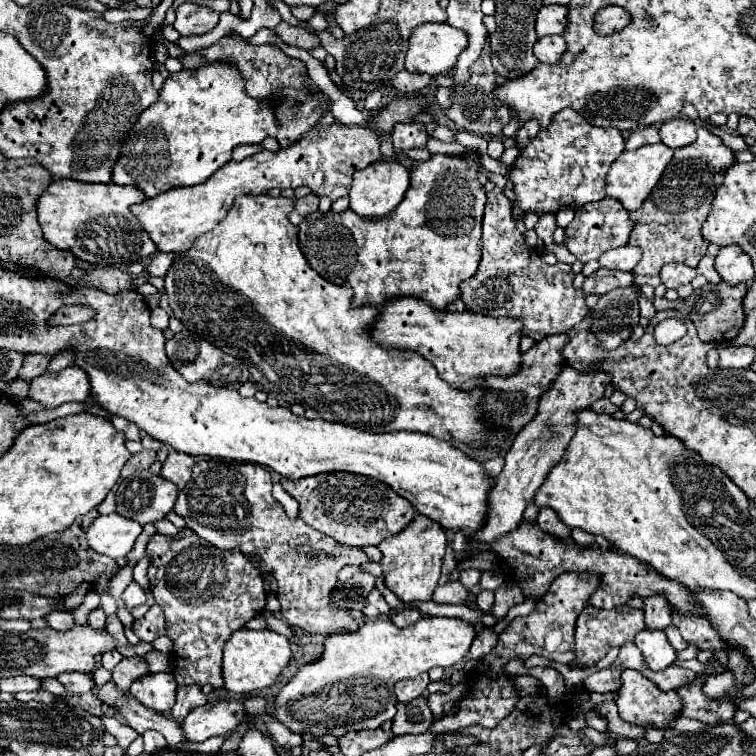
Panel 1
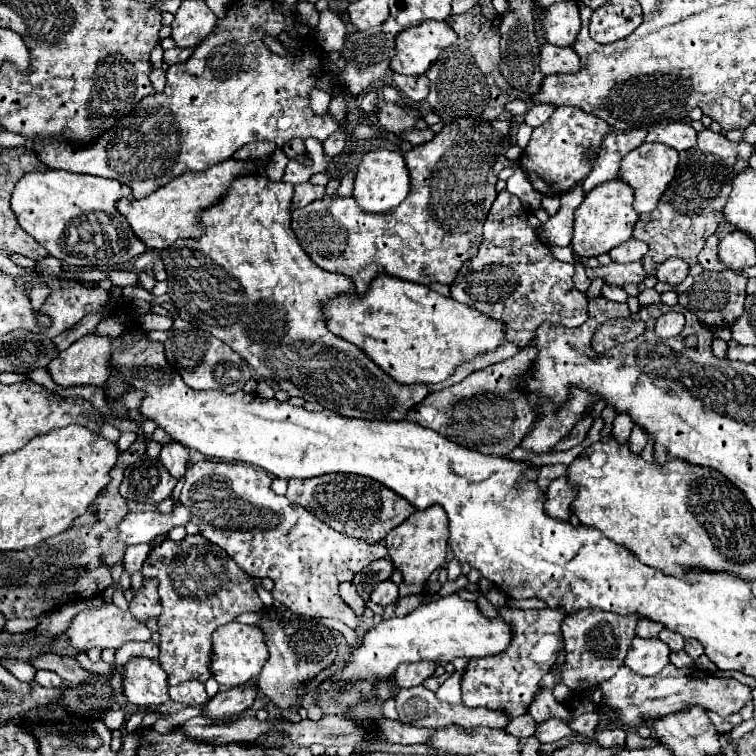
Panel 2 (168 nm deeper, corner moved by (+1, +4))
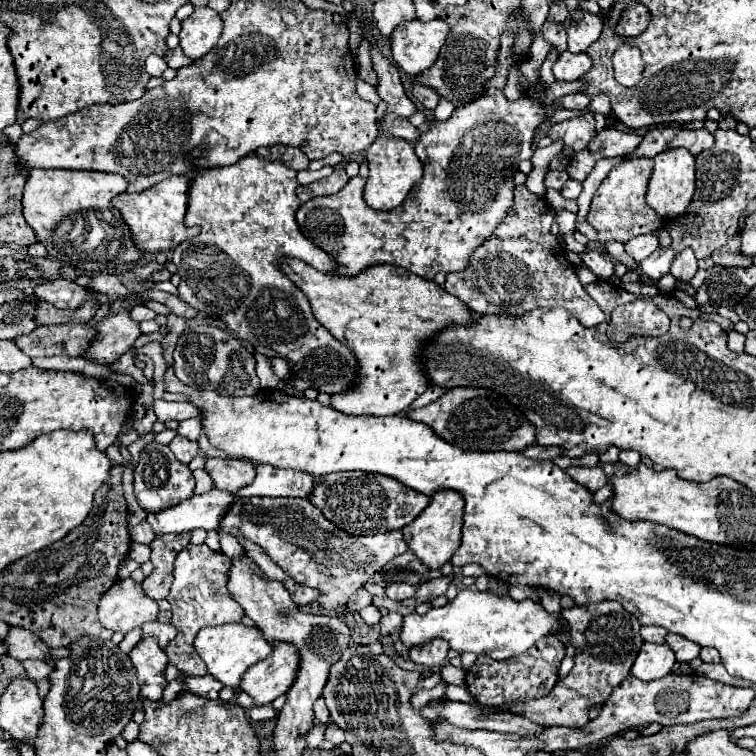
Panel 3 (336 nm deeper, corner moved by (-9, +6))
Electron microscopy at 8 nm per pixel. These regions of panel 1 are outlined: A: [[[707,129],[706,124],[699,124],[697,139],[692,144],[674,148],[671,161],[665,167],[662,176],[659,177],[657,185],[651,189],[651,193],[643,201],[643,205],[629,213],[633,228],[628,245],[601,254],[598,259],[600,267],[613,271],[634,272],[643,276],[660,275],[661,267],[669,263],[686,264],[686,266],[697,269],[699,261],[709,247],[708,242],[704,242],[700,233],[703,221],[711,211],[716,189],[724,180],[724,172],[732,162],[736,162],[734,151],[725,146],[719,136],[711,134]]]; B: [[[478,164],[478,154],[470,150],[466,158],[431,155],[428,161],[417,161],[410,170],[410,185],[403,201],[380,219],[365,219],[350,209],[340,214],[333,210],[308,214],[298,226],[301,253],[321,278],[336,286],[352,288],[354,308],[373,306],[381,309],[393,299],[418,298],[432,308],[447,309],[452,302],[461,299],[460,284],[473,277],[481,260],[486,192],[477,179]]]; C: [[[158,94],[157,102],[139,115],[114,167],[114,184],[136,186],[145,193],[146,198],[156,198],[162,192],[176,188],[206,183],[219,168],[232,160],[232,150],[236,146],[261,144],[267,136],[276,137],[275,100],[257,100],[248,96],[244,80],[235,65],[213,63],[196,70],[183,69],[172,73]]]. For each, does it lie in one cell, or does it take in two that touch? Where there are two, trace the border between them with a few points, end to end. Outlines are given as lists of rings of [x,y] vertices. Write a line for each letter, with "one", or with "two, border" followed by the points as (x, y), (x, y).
A: two, border (628, 245), (637, 247), (641, 252), (640, 258), (632, 268), (632, 271)
B: one
C: one

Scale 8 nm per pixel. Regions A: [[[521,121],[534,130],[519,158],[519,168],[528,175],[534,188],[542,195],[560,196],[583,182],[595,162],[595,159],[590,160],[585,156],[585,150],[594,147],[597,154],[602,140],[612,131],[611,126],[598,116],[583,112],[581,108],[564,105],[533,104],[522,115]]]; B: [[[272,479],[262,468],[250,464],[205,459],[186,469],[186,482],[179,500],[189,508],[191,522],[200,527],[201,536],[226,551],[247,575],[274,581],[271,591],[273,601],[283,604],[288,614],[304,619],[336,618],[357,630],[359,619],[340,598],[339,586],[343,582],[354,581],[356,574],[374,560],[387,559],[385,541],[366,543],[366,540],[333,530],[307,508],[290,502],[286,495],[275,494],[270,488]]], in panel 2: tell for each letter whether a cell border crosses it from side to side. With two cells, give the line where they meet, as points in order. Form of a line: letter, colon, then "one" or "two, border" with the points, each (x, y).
A: two, border (556, 107), (549, 117), (534, 129)
B: one

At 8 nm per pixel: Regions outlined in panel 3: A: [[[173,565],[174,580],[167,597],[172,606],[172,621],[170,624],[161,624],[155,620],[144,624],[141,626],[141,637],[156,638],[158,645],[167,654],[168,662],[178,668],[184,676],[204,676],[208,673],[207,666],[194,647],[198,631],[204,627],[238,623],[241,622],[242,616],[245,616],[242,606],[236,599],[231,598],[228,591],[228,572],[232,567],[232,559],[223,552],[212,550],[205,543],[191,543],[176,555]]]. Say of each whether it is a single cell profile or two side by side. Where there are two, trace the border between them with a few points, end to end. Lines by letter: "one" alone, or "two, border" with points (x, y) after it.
A: two, border (171, 622), (176, 631), (175, 636), (162, 648)

